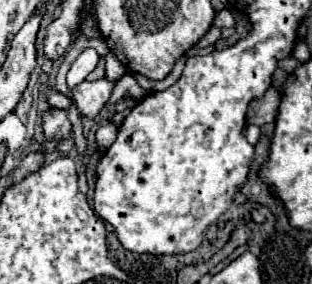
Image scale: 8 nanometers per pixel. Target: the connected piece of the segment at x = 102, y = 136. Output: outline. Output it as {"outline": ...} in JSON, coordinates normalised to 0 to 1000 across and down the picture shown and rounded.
{"outline":[[[314,451],[308,458],[308,493],[314,493],[314,521],[321,528],[340,528],[353,507],[365,507],[365,493],[372,493],[372,451],[359,458],[359,451]]]}

